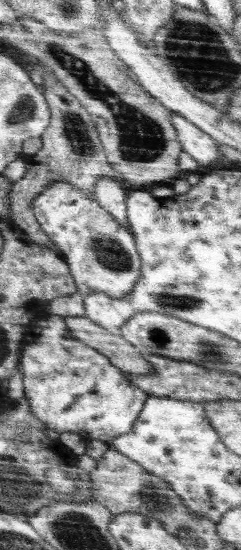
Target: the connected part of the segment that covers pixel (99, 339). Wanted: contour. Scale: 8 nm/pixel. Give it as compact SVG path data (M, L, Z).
M65 314L63 317L75 338L102 352L121 370L129 374L146 375L154 369L153 363L145 357L144 353L127 342L121 334L103 328L87 317L78 317L75 314Z

